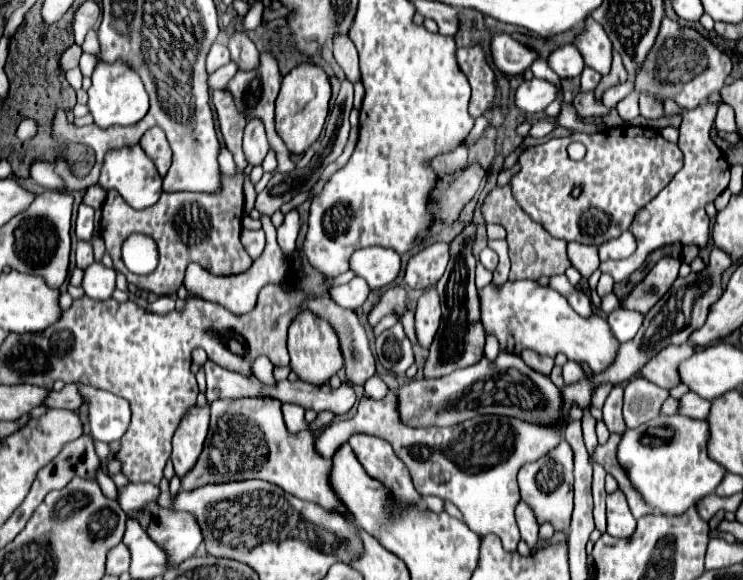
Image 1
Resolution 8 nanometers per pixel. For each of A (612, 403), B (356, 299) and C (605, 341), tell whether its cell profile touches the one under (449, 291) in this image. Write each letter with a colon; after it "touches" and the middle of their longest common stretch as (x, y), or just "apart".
A: apart
B: apart
C: touches (480, 313)

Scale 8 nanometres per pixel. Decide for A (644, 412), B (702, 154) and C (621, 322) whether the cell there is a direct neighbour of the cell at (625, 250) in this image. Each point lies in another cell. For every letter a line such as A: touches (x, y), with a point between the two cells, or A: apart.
A: apart
B: touches (630, 255)
C: apart

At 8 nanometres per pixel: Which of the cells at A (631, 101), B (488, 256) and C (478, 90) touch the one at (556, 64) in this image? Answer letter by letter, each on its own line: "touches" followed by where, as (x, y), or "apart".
A: apart
B: apart
C: apart

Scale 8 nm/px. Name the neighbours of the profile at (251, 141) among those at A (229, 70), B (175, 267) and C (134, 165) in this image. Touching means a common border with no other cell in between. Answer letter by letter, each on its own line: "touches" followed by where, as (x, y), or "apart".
A: apart
B: touches (242, 144)
C: apart

